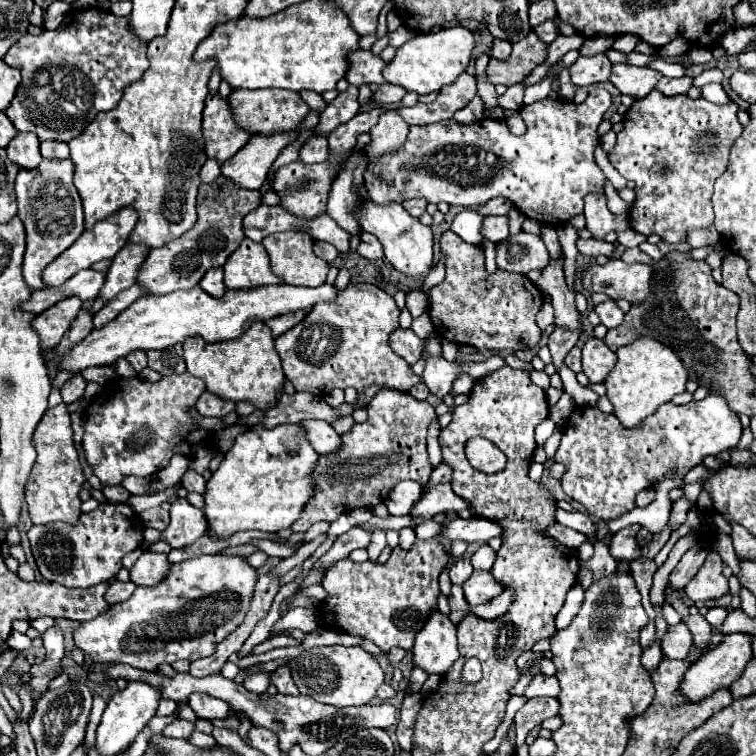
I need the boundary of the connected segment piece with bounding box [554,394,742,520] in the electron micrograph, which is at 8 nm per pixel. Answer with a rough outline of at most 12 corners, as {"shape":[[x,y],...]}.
{"shape":[[718,394],[632,430],[576,406],[554,460],[564,492],[612,520],[666,470],[734,448]]}

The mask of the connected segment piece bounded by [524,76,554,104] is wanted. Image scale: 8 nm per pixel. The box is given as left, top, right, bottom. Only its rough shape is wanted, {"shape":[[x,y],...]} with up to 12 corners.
{"shape":[[542,78],[538,84],[528,86],[524,104],[534,104],[546,98],[552,82]]}

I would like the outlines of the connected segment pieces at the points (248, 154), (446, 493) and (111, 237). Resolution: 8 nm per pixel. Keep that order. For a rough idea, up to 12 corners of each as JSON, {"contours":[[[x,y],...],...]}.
{"contours":[[[310,110],[296,134],[250,138],[222,164],[222,176],[260,188],[278,154],[320,114]],[[446,484],[432,486],[410,510],[416,528],[440,512],[466,502]],[[118,210],[86,230],[44,270],[60,286],[94,262],[112,260],[136,226]]]}

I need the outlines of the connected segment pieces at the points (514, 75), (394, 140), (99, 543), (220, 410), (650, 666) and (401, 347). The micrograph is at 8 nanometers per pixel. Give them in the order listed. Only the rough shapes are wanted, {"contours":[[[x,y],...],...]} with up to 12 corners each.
{"contours":[[[534,32],[508,60],[490,58],[492,84],[518,84],[546,62],[548,44]],[[398,110],[380,114],[370,130],[366,158],[372,162],[396,150],[410,126]],[[106,502],[28,530],[48,582],[90,588],[122,568],[144,524]],[[204,392],[196,404],[202,416],[226,416],[234,402]],[[658,640],[652,648],[644,650],[642,664],[648,672],[654,672],[662,660]],[[396,328],[390,348],[408,364],[420,360],[422,340],[408,328]]]}

